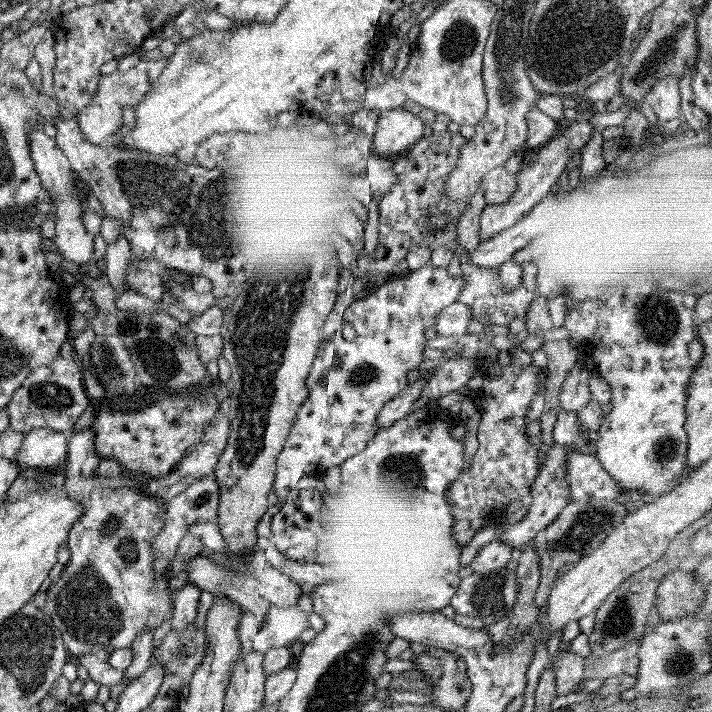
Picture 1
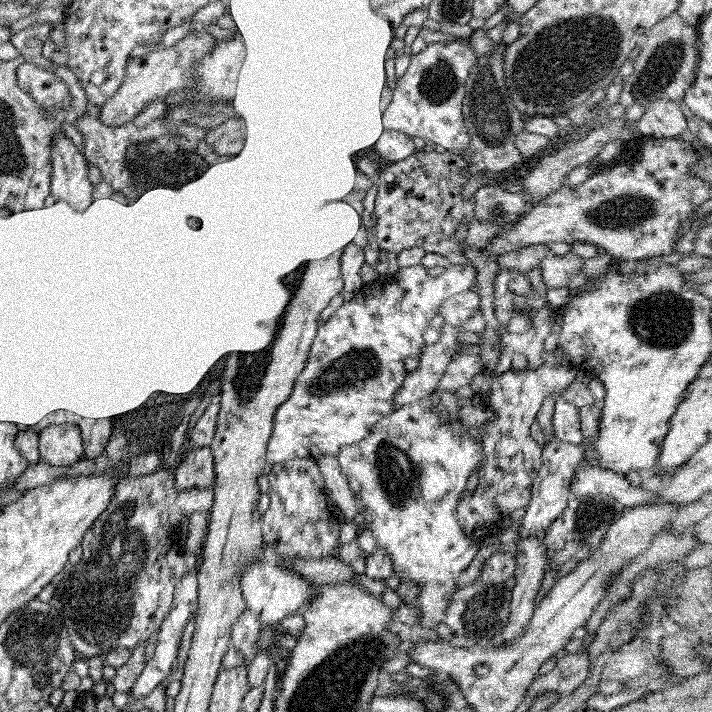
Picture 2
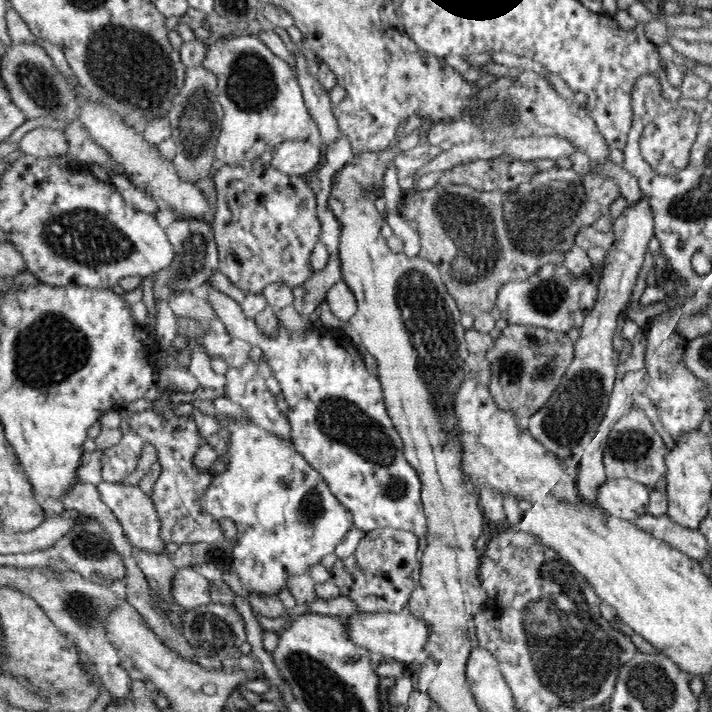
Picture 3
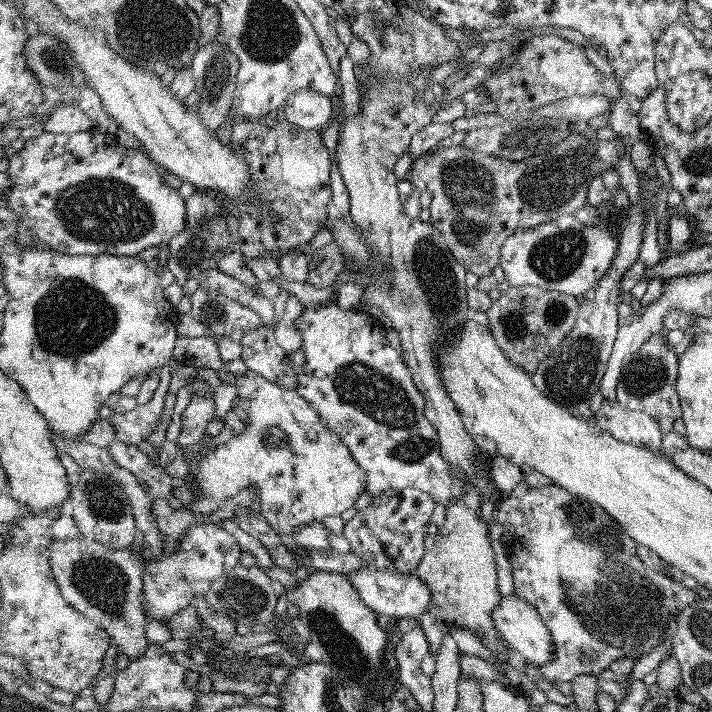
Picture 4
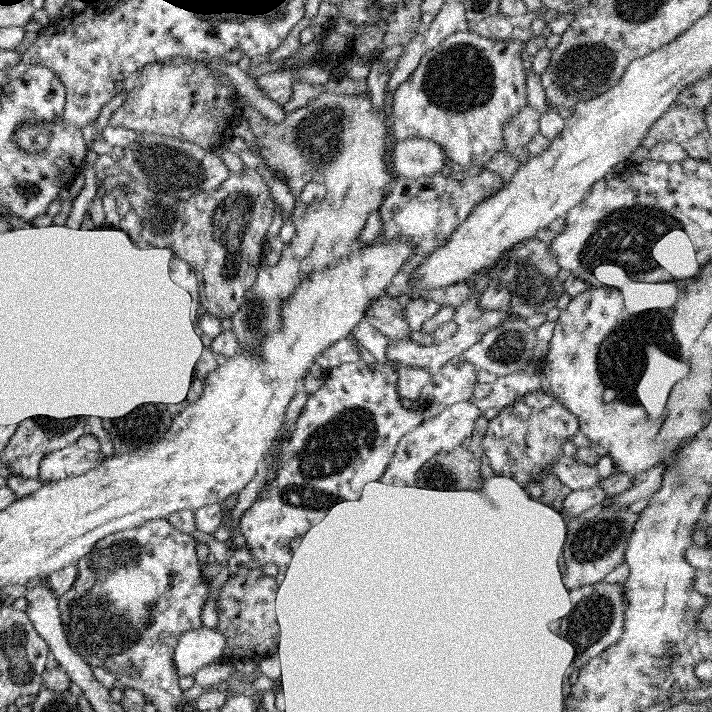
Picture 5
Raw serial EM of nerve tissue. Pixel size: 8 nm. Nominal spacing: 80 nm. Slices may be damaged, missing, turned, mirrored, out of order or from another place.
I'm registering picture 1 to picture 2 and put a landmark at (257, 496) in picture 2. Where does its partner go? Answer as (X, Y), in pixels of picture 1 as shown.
(263, 538)

